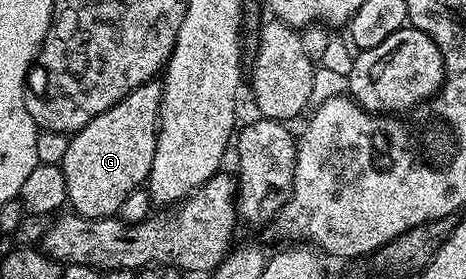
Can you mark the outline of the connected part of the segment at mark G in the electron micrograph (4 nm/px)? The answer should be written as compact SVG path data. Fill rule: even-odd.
M156 80L135 87L115 107L95 115L68 138L69 146L60 166L65 176L68 208L80 217L112 217L120 214L123 199L148 182L151 159L155 159L157 112L161 87Z

